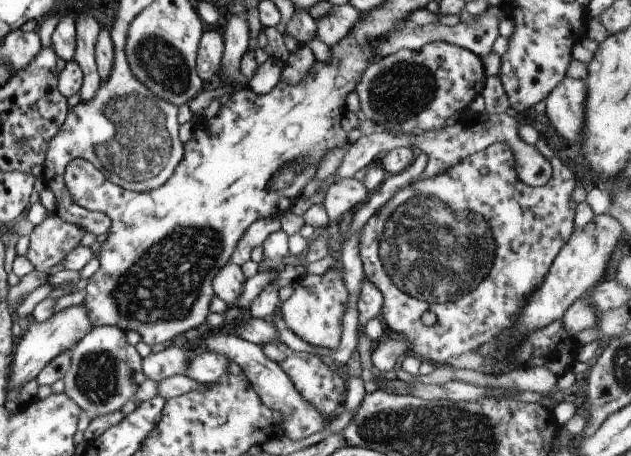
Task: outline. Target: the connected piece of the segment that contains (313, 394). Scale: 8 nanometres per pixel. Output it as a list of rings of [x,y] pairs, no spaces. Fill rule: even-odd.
[[[281,340],[262,345],[262,351],[270,361],[282,366],[288,377],[290,377],[290,381],[294,383],[294,387],[298,389],[298,393],[310,405],[314,405],[326,419],[333,419],[339,414],[345,401],[346,385],[340,375],[329,369],[322,359],[313,354],[294,351]]]

